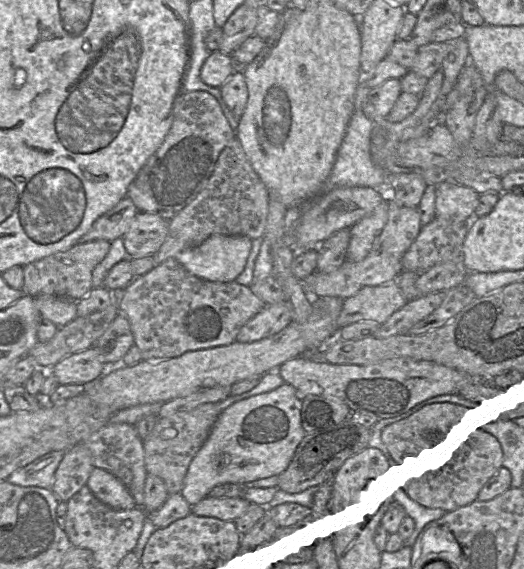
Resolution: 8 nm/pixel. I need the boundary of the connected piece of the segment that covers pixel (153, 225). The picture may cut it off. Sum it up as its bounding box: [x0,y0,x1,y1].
[122,212,169,258]

